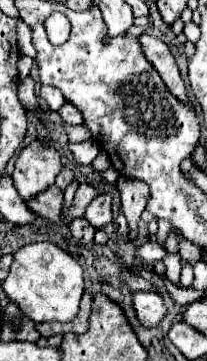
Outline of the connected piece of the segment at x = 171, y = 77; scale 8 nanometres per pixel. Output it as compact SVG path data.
M142 34L139 39L144 57L146 57L148 63L160 73L160 77L162 77L164 83L166 83L166 87L168 87L176 97L180 97L180 101L186 101L188 95L186 95L186 89L184 89L184 81L182 81L182 77L180 77L176 59L174 59L174 55L170 53L168 45L158 38L146 34Z

